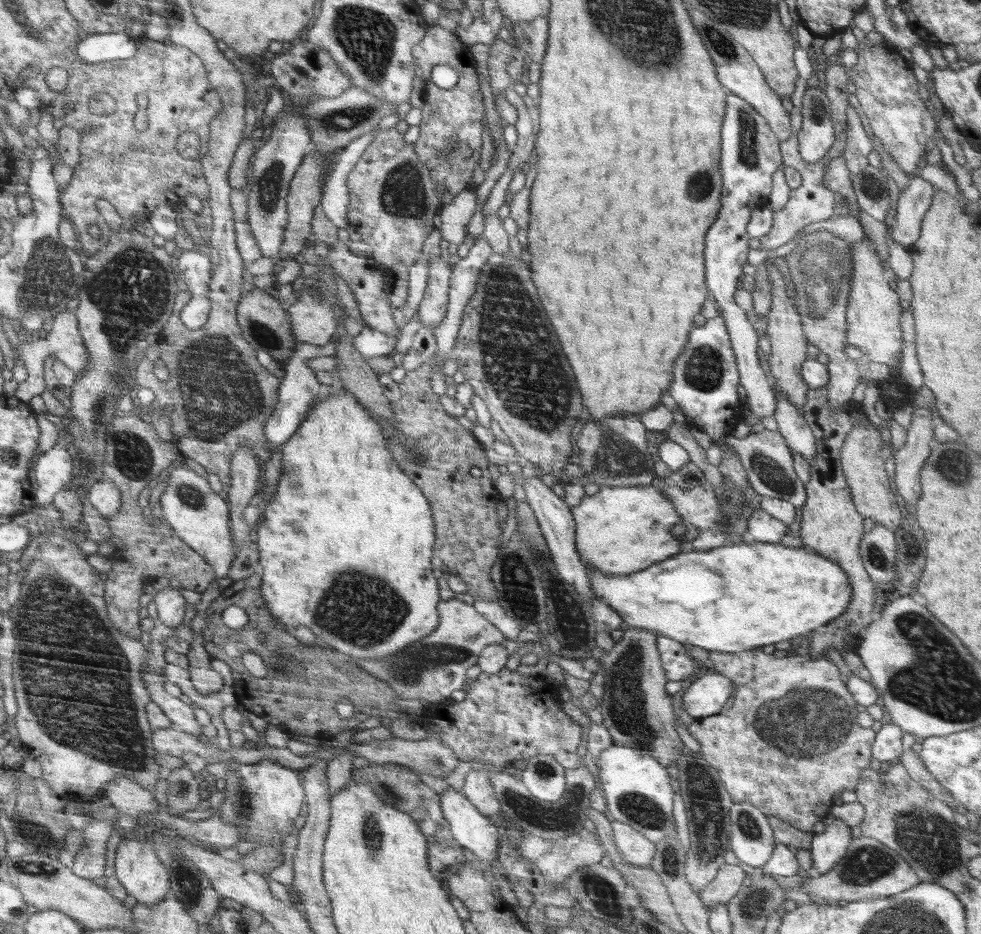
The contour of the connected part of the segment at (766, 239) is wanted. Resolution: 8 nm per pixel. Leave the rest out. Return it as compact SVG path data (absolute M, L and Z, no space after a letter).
M796 140L780 141L780 149L784 157L784 166L795 168L801 174L802 182L796 190L790 191L788 202L780 210L773 211L771 229L759 238L762 248L772 251L796 238L808 224L820 222L834 216L833 208L837 198L835 193L823 185L826 161L807 163L800 156L799 144Z

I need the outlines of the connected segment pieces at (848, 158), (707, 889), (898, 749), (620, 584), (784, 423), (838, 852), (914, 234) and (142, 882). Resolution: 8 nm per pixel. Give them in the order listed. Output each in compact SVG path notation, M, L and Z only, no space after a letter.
M853 106L846 108L849 128L847 129L848 143L844 155L846 166L851 174L851 180L865 170L868 164L868 154L874 150L872 141L866 135L862 120Z
M725 863L718 869L716 876L697 892L697 895L708 909L715 904L726 905L743 887L744 878L745 872L742 867Z
M885 720L871 745L872 756L883 766L898 760L903 753L901 741L903 735L904 732L900 727L889 720Z
M738 542L710 550L685 549L666 560L632 574L604 574L595 566L587 568L594 600L602 600L616 609L624 628L651 630L691 644L707 652L735 653L816 632L831 620L845 614L852 599L849 576L834 561L803 547L786 547L780 543Z
M776 396L777 408L774 420L778 431L786 437L790 449L801 455L808 463L816 456L815 438L812 429L808 426L803 413L799 411L786 397Z
M842 819L828 825L821 834L814 834L810 851L813 860L813 874L828 872L845 854L852 842L851 826Z
M915 174L910 184L895 198L896 214L889 230L898 244L908 248L917 242L934 193L935 185Z
M142 834L135 837L124 836L116 851L115 868L113 876L139 903L147 904L147 906L153 905L169 894L170 876L168 876L168 870L162 866L155 848Z

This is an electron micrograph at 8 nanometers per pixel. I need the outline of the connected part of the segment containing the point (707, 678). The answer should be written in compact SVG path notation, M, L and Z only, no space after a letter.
M704 670L684 693L681 707L698 720L714 716L735 692L734 680L729 676Z

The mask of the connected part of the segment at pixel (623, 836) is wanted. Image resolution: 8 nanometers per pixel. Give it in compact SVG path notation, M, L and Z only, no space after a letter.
M612 819L611 827L617 849L627 862L648 867L654 855L657 854L657 845L623 822Z

